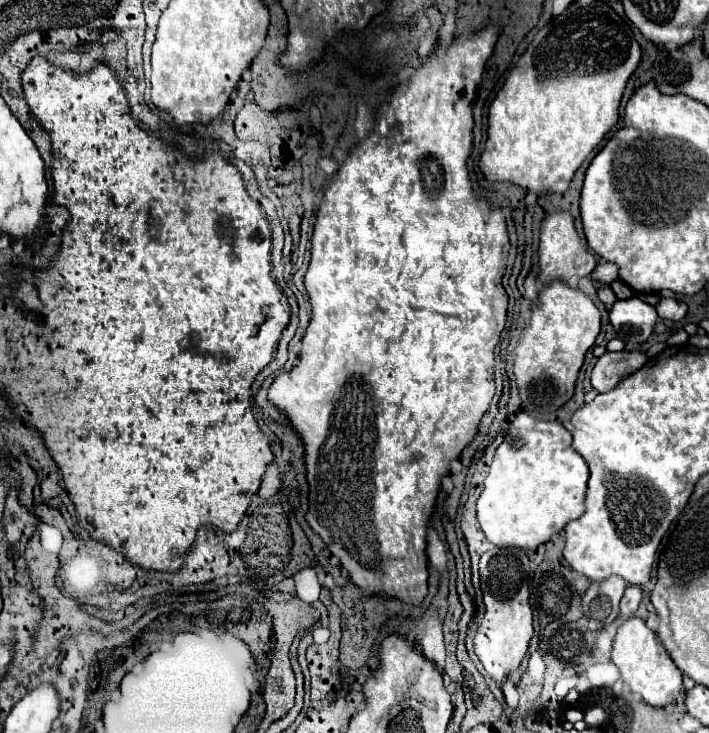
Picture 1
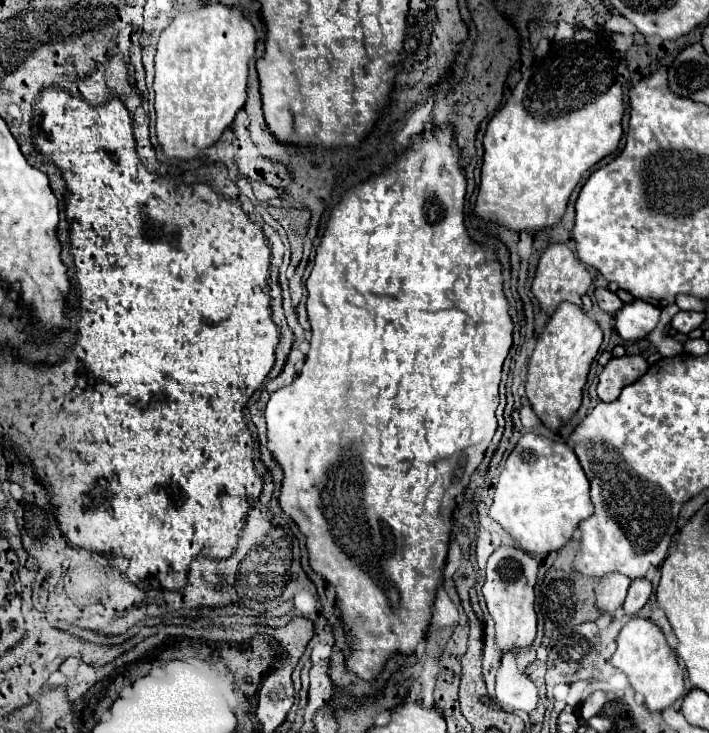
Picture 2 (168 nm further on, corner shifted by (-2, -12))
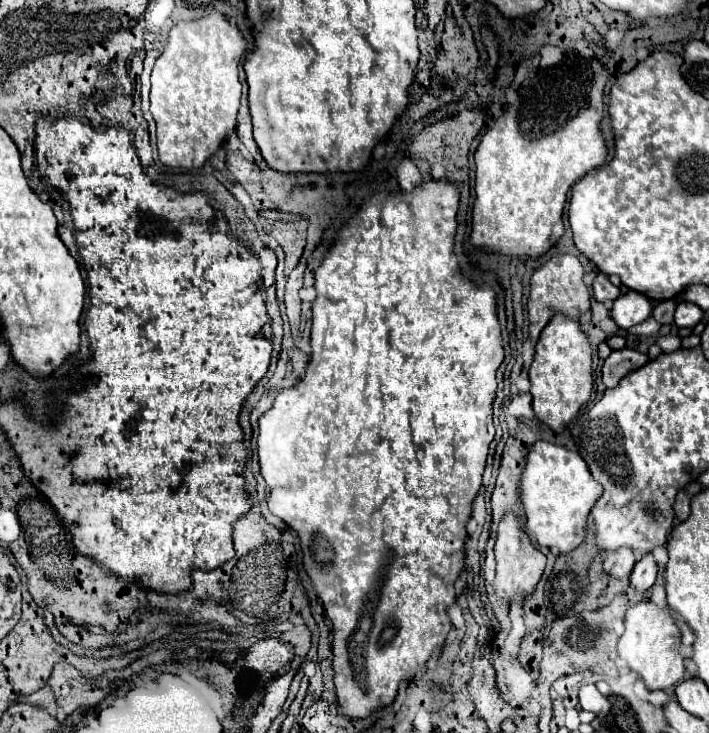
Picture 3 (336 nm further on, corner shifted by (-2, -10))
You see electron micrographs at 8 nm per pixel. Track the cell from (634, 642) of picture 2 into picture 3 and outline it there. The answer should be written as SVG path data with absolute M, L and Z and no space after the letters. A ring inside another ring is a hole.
M640 602L626 612L626 632L618 642L618 654L626 660L628 668L638 672L648 690L670 690L682 682L684 662L678 654L680 632L670 616L668 608L658 608L652 602Z

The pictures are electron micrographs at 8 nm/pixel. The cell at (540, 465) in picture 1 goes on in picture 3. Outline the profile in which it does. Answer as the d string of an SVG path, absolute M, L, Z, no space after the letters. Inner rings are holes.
M538 440L532 444L524 472L518 482L520 502L526 514L528 532L542 546L556 546L560 552L574 550L584 540L586 518L602 496L602 486L592 478L586 462L578 452L564 446Z

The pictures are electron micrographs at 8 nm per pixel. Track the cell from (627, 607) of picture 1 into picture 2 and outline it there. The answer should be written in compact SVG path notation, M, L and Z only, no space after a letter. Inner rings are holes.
M638 578L632 582L626 602L624 602L624 612L626 614L636 614L648 600L648 596L652 594L652 582L646 578Z

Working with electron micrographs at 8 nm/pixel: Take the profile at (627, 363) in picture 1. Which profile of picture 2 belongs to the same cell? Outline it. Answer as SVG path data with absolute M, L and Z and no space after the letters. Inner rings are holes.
M622 356L622 358L612 358L598 382L598 396L604 402L612 402L620 396L622 388L636 382L640 376L644 376L648 370L648 362L642 356Z

